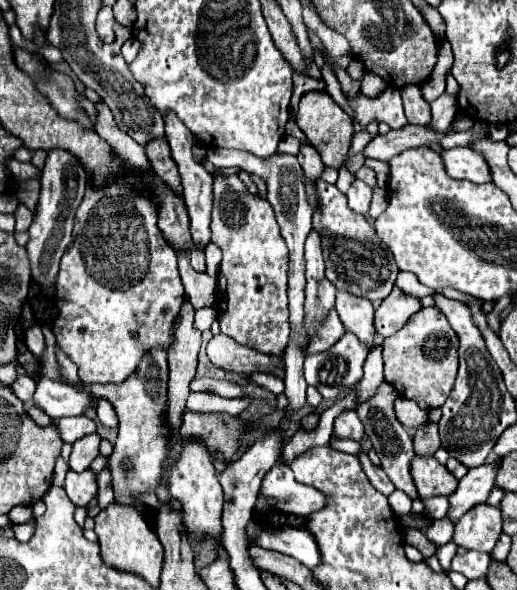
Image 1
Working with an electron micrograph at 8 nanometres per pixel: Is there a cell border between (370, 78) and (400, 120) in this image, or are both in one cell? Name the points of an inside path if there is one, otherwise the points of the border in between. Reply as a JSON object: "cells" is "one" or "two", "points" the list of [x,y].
{"cells":"two","points":[[360,94],[363,94],[367,97],[375,98],[387,86]]}

